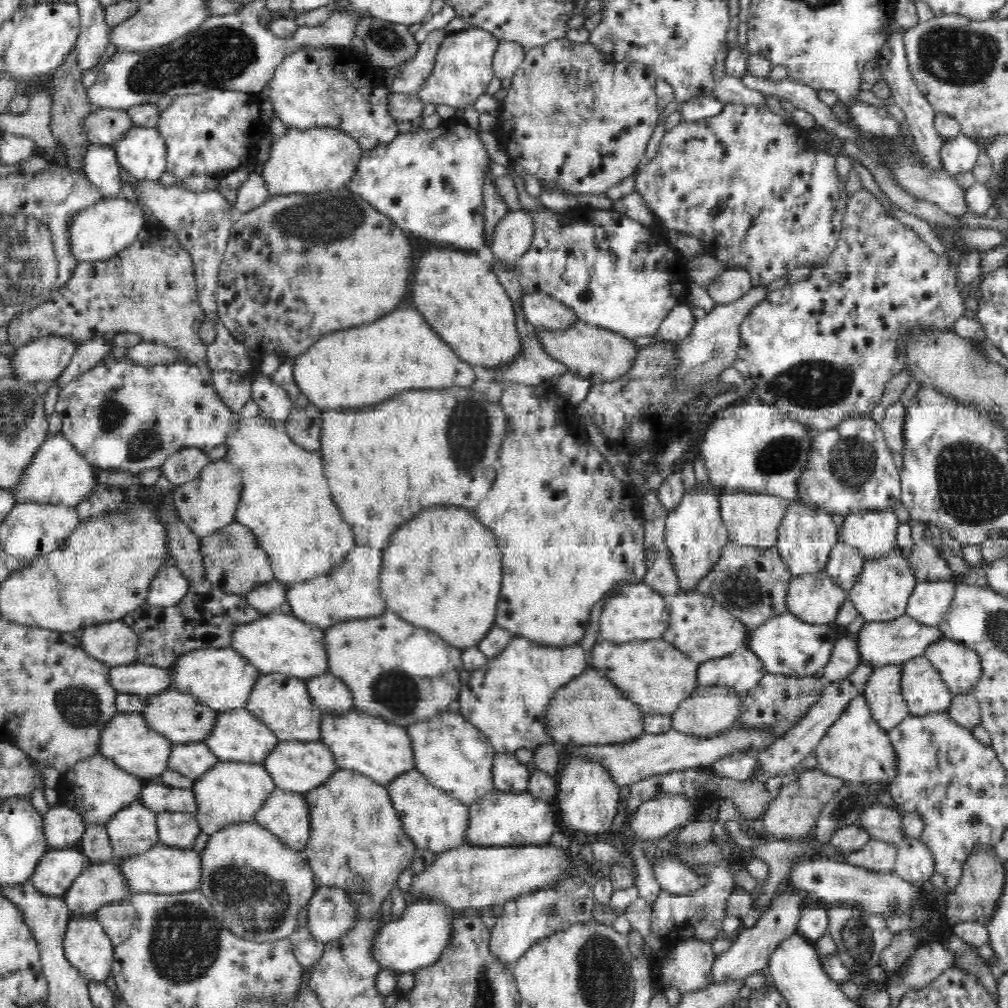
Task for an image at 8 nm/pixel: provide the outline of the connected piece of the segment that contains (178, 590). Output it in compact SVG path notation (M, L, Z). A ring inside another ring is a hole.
M170 562L170 569L166 566L166 574L150 586L146 602L152 606L172 606L181 601L189 589L189 581L180 572L175 562Z

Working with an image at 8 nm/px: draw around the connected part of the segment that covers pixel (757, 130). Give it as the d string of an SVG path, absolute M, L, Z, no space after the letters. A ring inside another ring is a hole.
M725 103L720 114L702 120L680 121L678 126L668 130L661 139L660 147L652 162L644 162L637 171L634 192L642 197L650 212L668 229L677 230L681 234L698 237L705 254L721 260L728 268L742 267L751 276L753 286L768 285L773 280L788 275L794 269L809 264L818 268L835 248L838 242L839 228L842 223L842 212L846 206L846 187L836 171L835 158L830 152L821 152L809 138L809 131L796 125L789 118L772 113L766 106L750 106L740 103Z

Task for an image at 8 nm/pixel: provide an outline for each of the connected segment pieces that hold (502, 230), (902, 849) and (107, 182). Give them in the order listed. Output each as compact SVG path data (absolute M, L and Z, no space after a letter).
M521 209L509 211L494 228L489 244L493 257L506 267L528 252L536 236L536 225L530 212Z
M905 837L896 846L897 860L893 869L896 875L910 883L929 882L934 871L934 858L931 851L919 839Z
M88 145L83 173L104 198L121 196L120 165L111 145Z

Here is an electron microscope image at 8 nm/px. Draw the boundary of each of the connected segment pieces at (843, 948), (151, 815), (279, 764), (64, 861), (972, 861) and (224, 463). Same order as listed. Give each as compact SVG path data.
M844 903L827 905L827 916L827 931L837 946L837 956L846 966L846 970L858 974L858 978L870 974L870 970L878 970L879 962L882 962L882 950L890 946L893 937L885 917L863 913L860 909L854 909Z
M140 802L130 803L107 822L114 858L138 856L159 845L158 812Z
M319 740L278 741L277 748L262 763L273 778L276 788L302 794L324 785L339 769L330 746L326 746Z
M72 847L52 849L38 862L30 882L46 897L64 897L87 865L82 852Z
M994 848L979 849L965 862L962 870L962 878L958 886L947 896L946 920L950 926L956 923L976 922L979 925L988 925L993 920L999 909L1001 898L1006 886L1006 870L1000 858L997 857Z
M228 459L209 461L202 468L198 478L174 487L174 492L171 493L171 497L174 498L174 512L179 514L182 522L198 538L204 538L204 536L214 534L216 530L232 523L244 488L245 484L236 463L232 463Z

